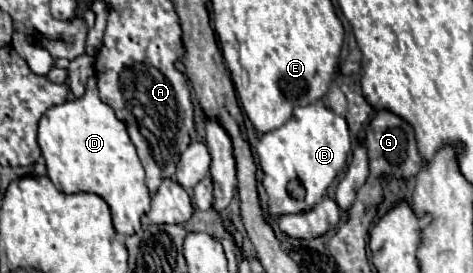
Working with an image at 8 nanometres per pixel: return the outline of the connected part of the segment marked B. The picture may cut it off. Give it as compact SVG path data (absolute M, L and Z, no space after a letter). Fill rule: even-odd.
M322 102L296 106L292 118L284 126L262 134L256 152L258 152L260 166L264 170L262 184L270 198L270 206L268 206L270 214L282 216L292 212L304 212L324 198L328 186L334 182L338 172L346 166L346 158L350 152L348 124L342 116L332 112ZM294 178L298 178L306 190L306 196L302 200L292 198L286 190L288 182Z

